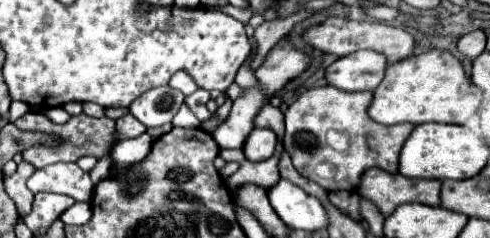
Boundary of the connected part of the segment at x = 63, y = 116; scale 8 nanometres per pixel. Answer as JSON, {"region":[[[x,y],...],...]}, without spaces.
{"region":[[[53,107],[53,109],[45,109],[45,111],[41,111],[45,117],[49,117],[53,123],[65,123],[65,121],[69,121],[69,113],[63,109],[63,107]]]}

